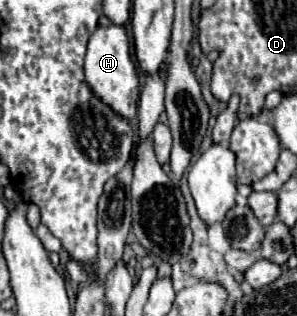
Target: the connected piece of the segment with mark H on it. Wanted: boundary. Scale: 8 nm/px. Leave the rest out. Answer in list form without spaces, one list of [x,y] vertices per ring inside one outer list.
[[[107,25],[97,27],[89,39],[87,55],[85,55],[85,79],[87,85],[107,103],[115,113],[131,119],[137,115],[137,101],[139,101],[139,75],[131,55],[129,37],[125,25]]]

